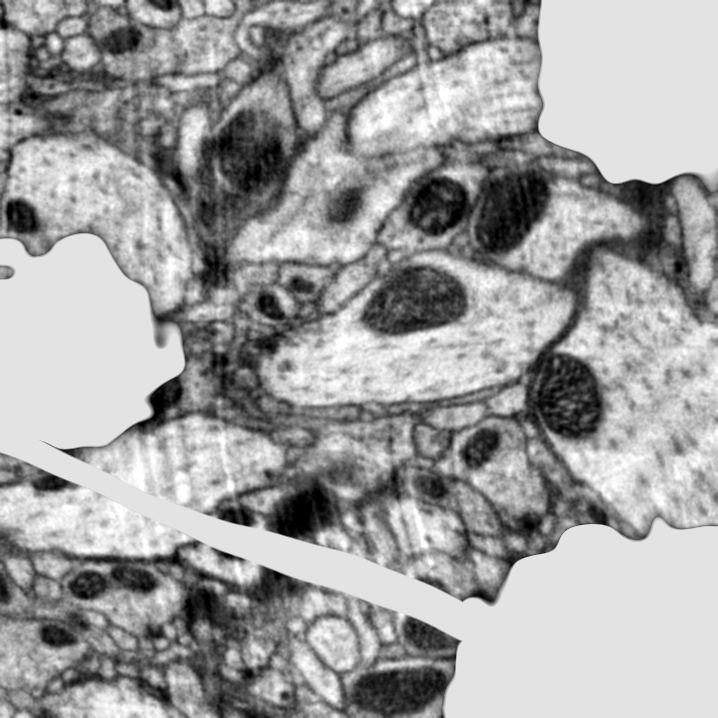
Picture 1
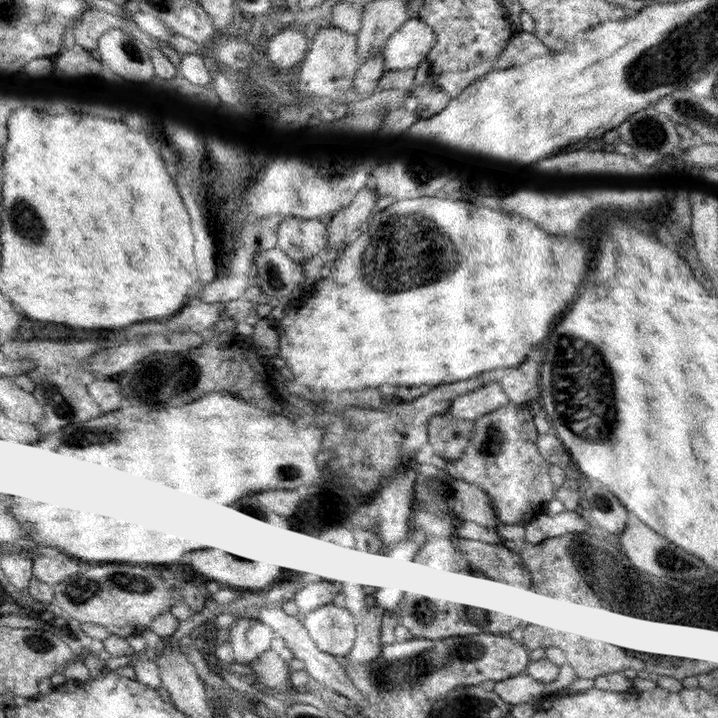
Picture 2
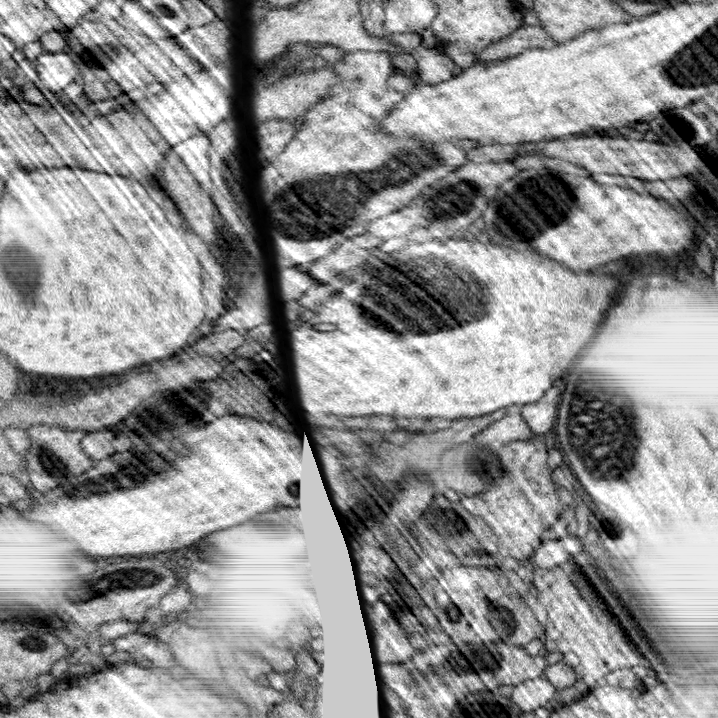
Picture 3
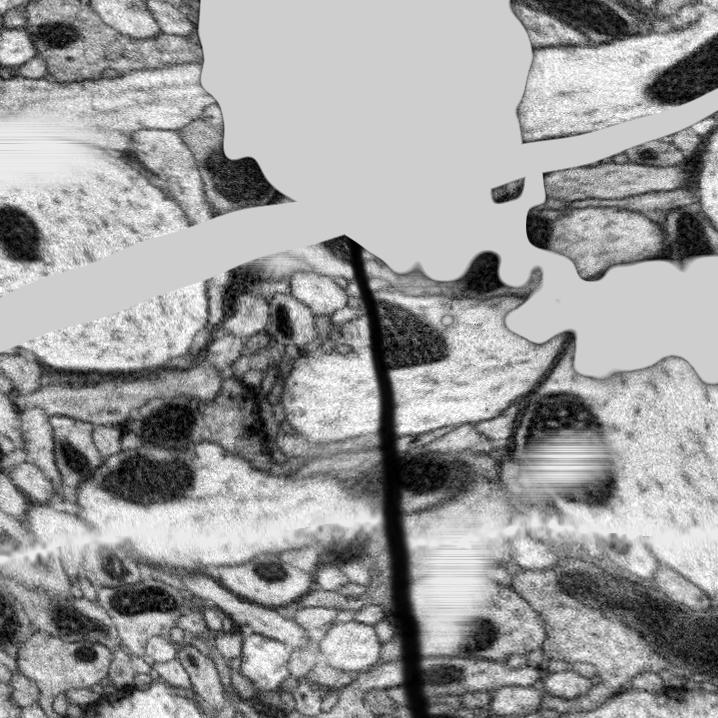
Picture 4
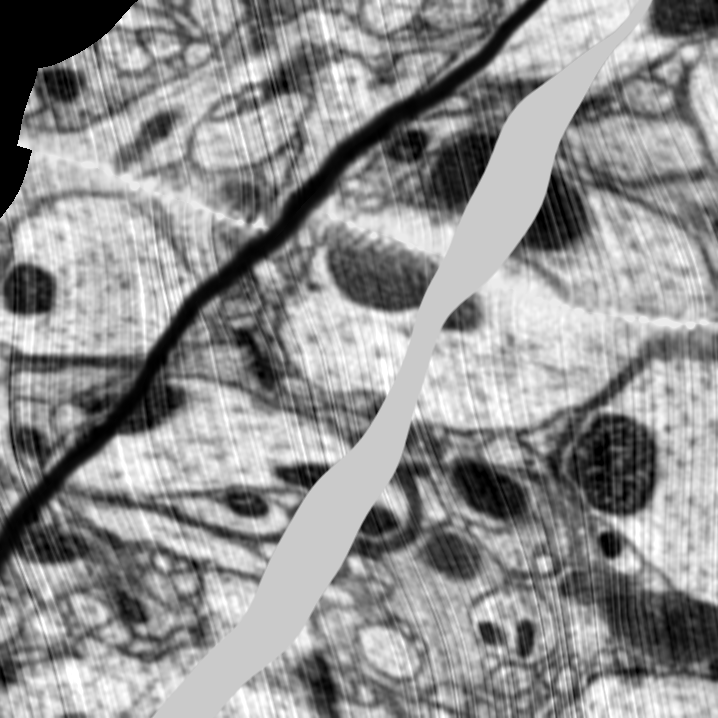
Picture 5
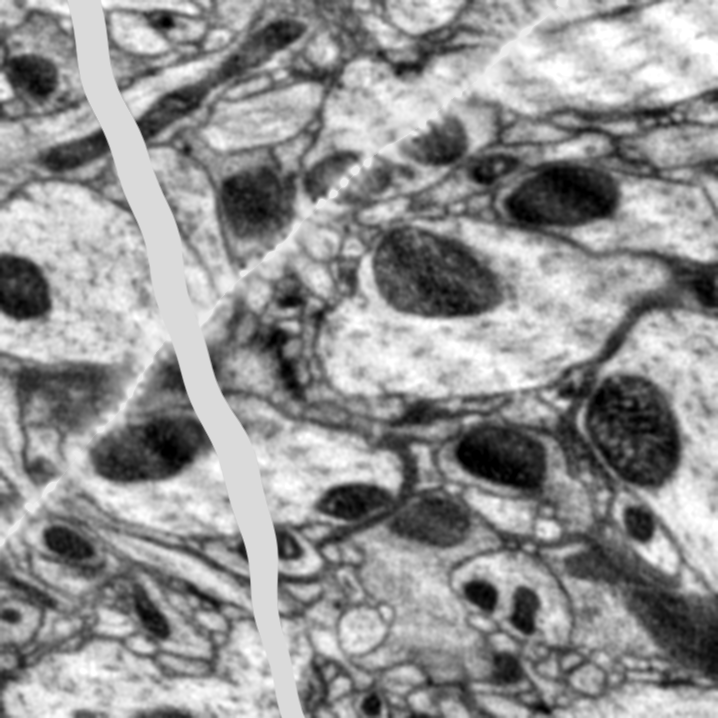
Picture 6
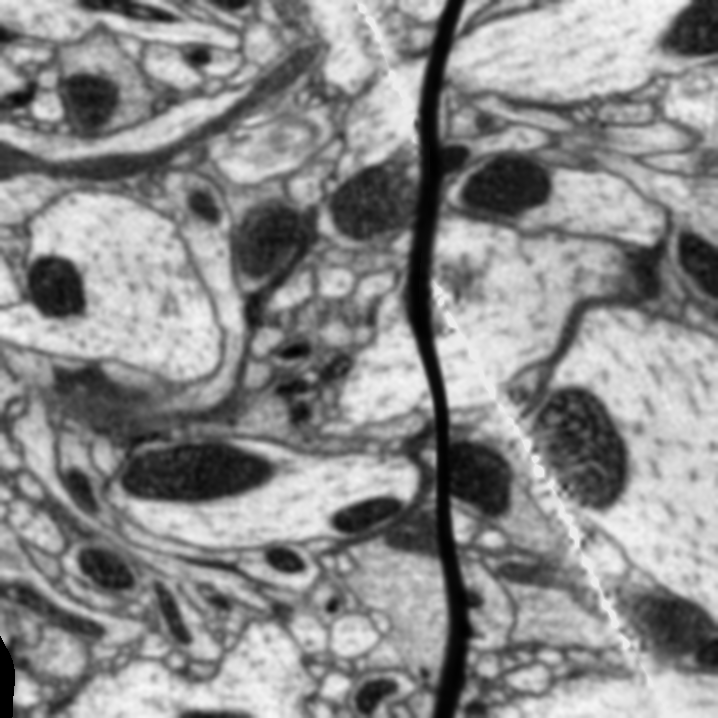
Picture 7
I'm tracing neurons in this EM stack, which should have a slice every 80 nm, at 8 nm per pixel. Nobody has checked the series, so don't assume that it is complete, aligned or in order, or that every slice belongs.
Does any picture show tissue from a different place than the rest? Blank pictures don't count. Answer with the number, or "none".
none

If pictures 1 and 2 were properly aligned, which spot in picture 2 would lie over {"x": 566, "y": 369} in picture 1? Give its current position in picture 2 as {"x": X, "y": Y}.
{"x": 572, "y": 348}

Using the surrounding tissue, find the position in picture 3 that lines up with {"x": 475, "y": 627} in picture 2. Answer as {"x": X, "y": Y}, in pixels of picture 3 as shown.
{"x": 496, "y": 633}

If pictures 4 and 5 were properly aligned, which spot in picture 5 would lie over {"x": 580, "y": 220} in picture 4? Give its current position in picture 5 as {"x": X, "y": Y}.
{"x": 605, "y": 212}

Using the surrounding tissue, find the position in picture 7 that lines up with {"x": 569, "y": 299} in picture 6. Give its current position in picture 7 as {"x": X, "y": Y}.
{"x": 514, "y": 293}

